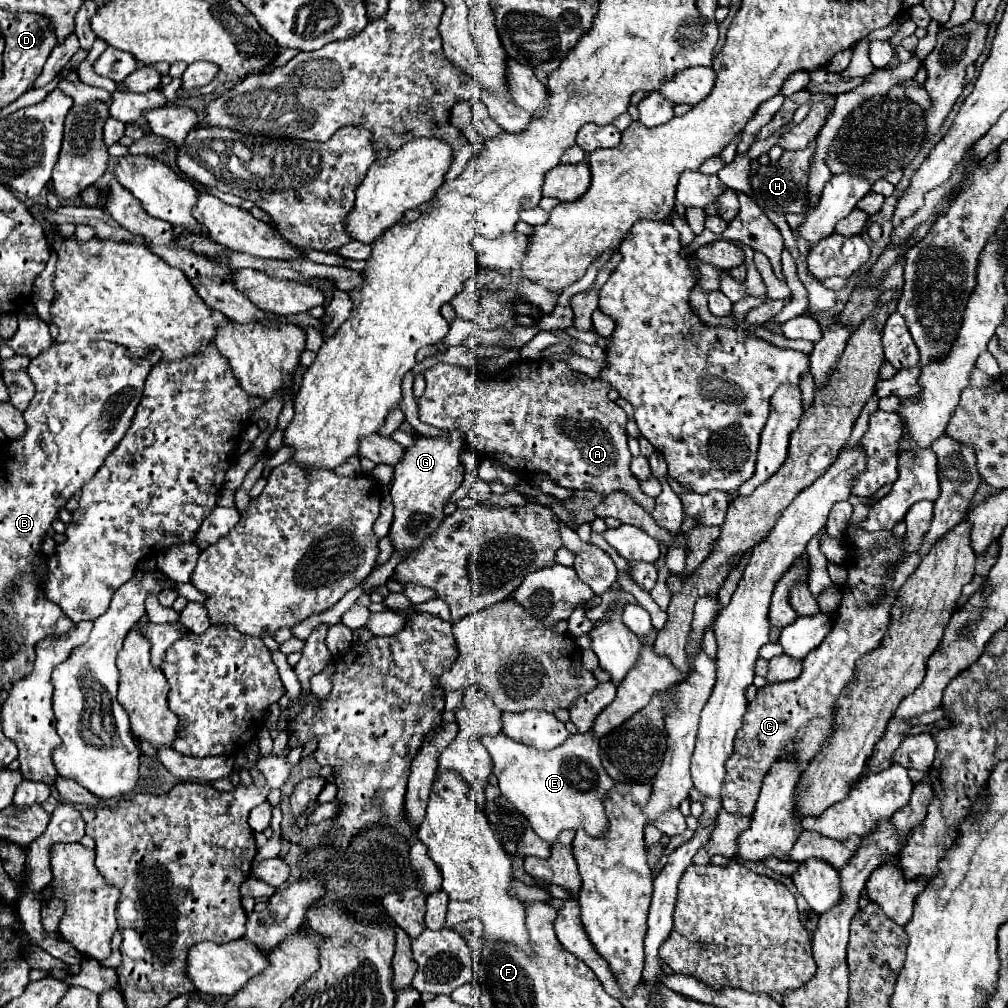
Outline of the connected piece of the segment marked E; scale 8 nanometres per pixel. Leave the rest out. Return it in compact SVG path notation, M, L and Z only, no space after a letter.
M590 732L574 734L564 744L552 750L536 750L514 742L506 734L484 736L482 744L492 756L492 772L498 778L502 796L506 796L528 818L532 830L552 844L566 828L584 828L590 836L602 836L608 820L604 816L602 798L612 788L614 780L604 772L598 754L598 738Z

